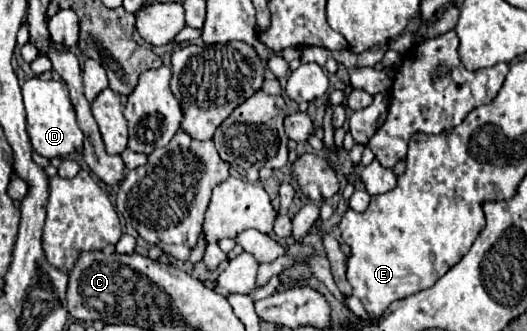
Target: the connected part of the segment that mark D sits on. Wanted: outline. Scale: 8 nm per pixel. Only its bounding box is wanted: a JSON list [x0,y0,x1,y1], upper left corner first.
[22,77,84,159]

